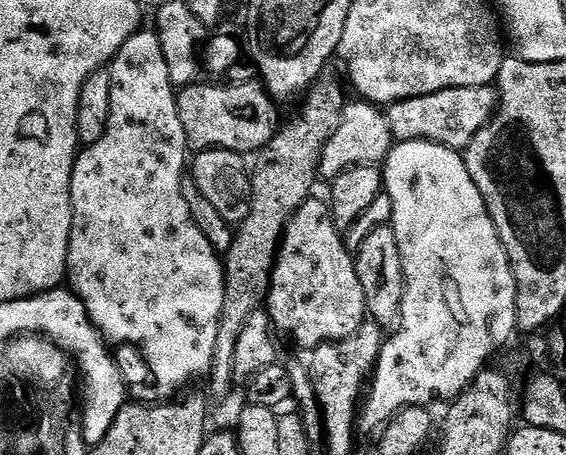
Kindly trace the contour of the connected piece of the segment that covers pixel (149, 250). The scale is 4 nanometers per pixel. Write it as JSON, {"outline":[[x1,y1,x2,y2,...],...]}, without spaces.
{"outline":[[139,30,123,42,123,46,114,54,107,71,111,82,111,114,107,118,107,130,103,130,103,138,99,142,82,147,73,162,73,177,71,178,71,234,69,235,69,253,67,254,67,284,71,292,81,300,88,316,88,323,110,345,130,344,141,355,153,384,157,387,158,397,173,398,178,395,180,388,188,386,192,380,208,377,211,362,215,354,215,338,218,334,219,318,223,312,223,294,225,293,225,266,222,257,213,249,211,242,199,230,193,220,189,204,185,200,185,184,181,175,187,172,187,145,183,126,177,114,177,92,171,78,167,74,167,62,163,58,162,46,156,31]]}

